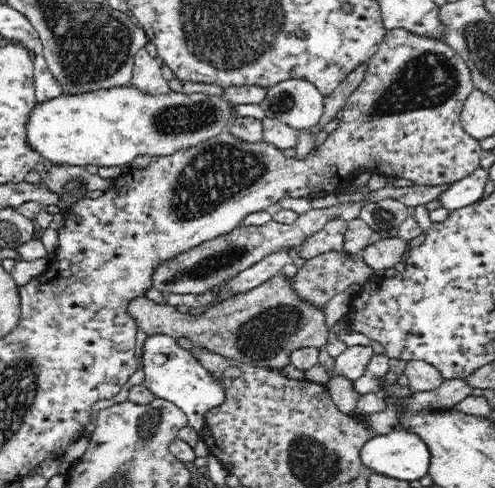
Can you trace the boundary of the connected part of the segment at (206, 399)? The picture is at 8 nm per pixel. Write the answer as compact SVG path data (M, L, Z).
M151 335L144 343L141 365L145 377L142 385L155 396L178 406L187 415L189 424L200 434L205 422L205 413L226 399L220 378L211 376L211 373L191 355L190 350L180 348L169 335Z

